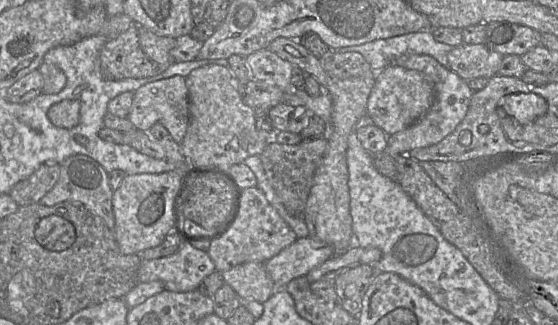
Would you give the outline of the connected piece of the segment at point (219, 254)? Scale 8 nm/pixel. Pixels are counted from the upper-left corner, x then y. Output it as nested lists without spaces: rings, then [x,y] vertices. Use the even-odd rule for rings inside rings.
[[[257,187],[242,190],[238,215],[229,230],[219,239],[210,242],[207,253],[217,272],[224,272],[246,262],[265,263],[298,237]]]

